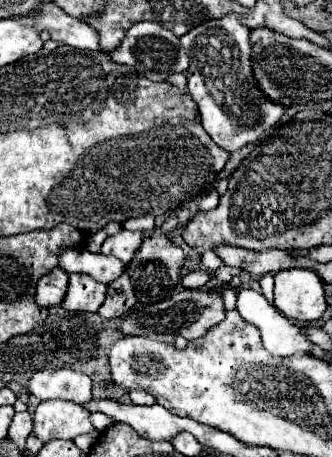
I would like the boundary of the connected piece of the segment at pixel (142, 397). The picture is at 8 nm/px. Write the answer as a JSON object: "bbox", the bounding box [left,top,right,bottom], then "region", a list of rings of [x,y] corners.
{"bbox":[129,389,157,405],"region":[[[135,389],[135,391],[131,391],[129,395],[131,395],[131,401],[133,401],[135,405],[153,405],[153,403],[157,403],[155,397],[153,397],[151,393],[147,393],[147,391]]]}

